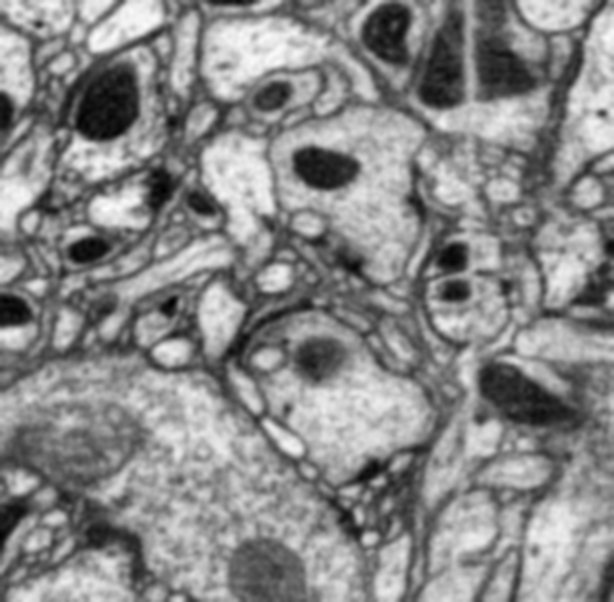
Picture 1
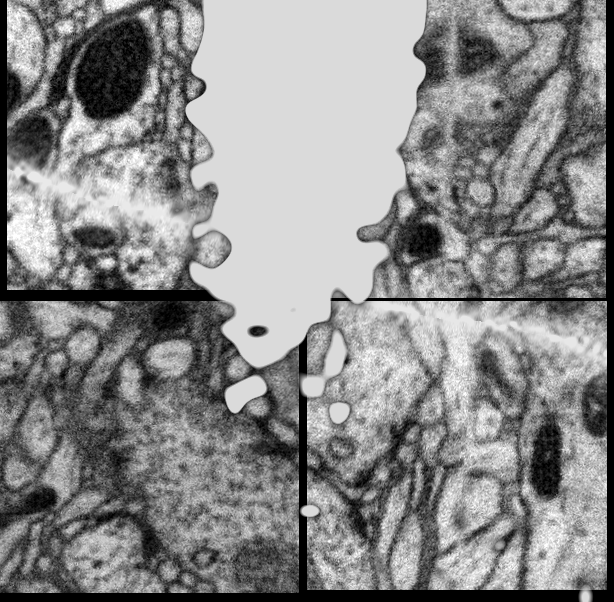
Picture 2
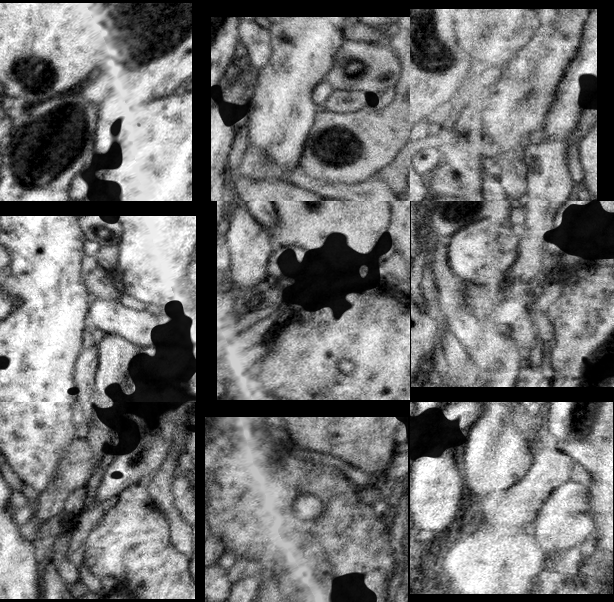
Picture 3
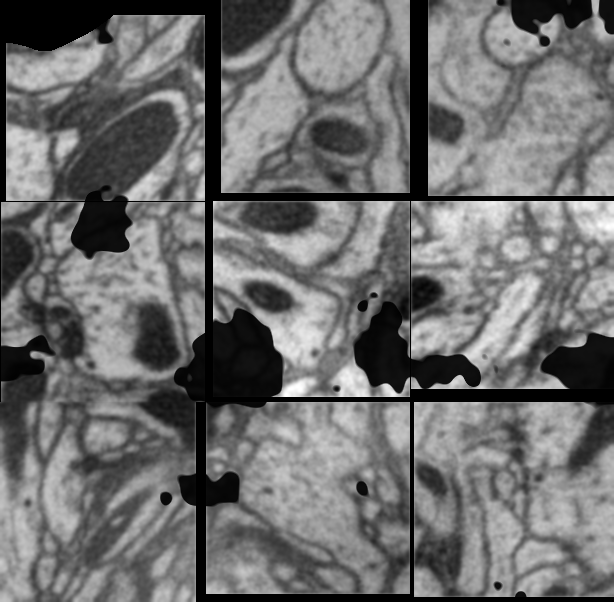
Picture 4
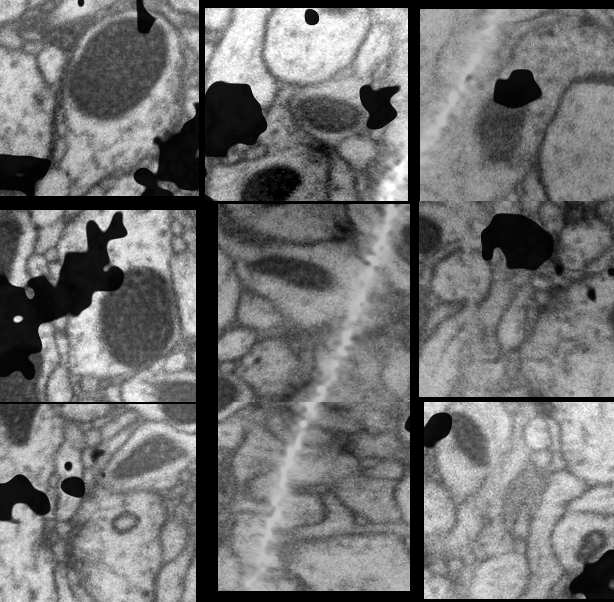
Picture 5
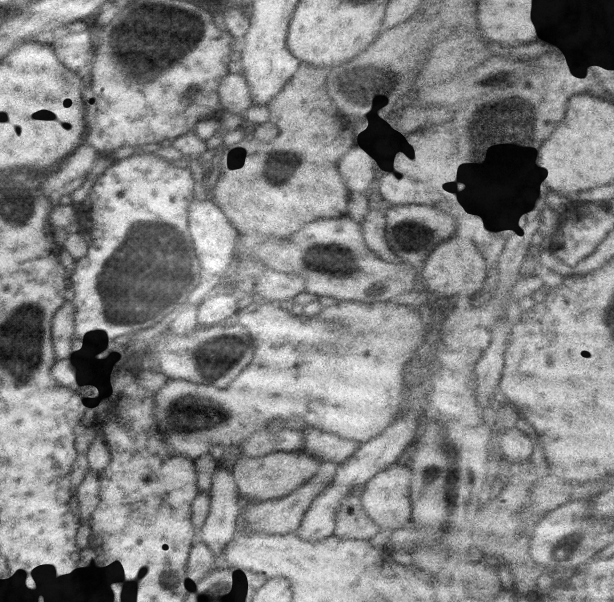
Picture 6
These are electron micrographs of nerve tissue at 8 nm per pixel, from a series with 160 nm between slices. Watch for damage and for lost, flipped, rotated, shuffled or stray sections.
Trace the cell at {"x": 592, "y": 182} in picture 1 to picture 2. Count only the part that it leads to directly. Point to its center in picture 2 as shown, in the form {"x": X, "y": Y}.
{"x": 538, "y": 212}

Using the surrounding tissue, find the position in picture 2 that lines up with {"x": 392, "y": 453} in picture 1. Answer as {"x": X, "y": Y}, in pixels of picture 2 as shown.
{"x": 409, "y": 437}

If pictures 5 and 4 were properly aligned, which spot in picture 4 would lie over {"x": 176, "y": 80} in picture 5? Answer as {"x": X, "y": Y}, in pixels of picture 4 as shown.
{"x": 188, "y": 144}

